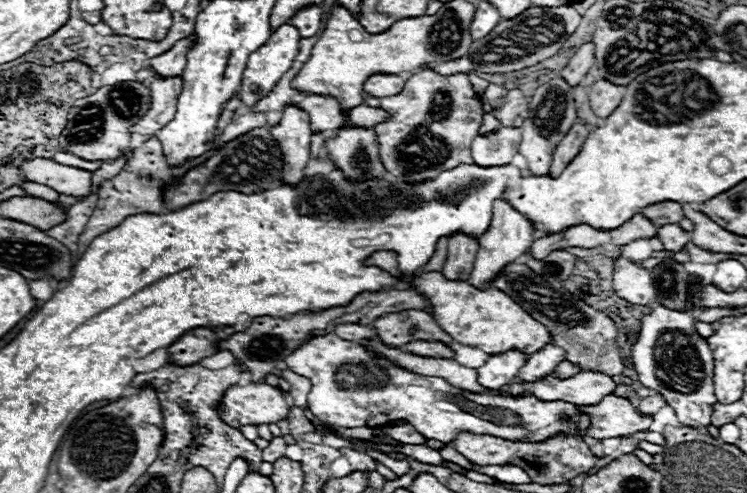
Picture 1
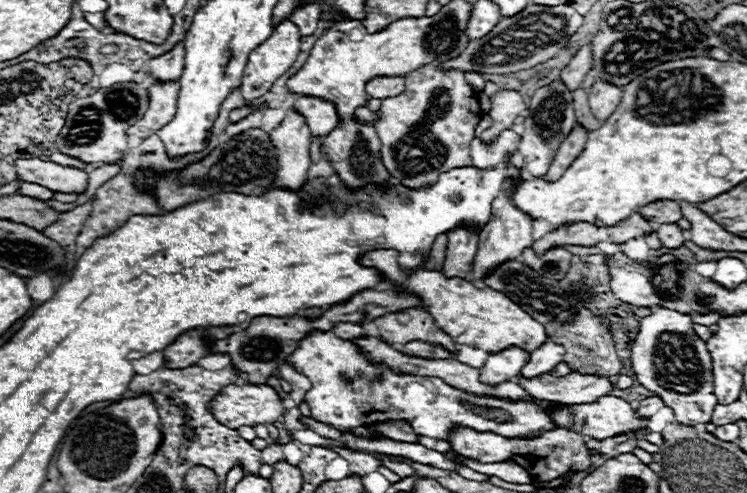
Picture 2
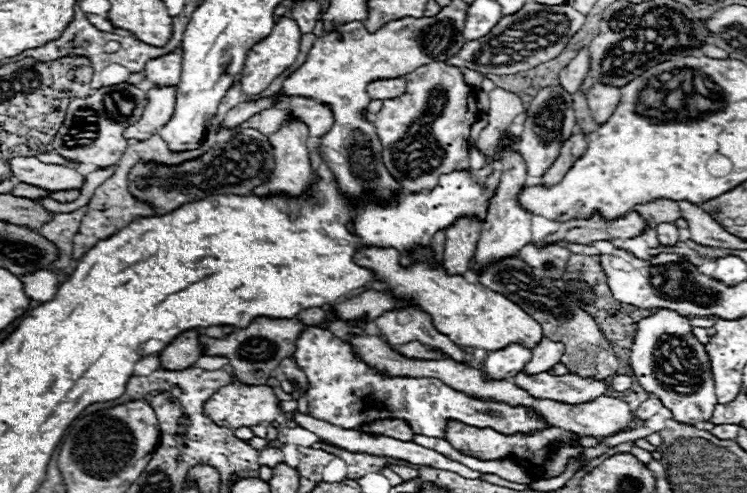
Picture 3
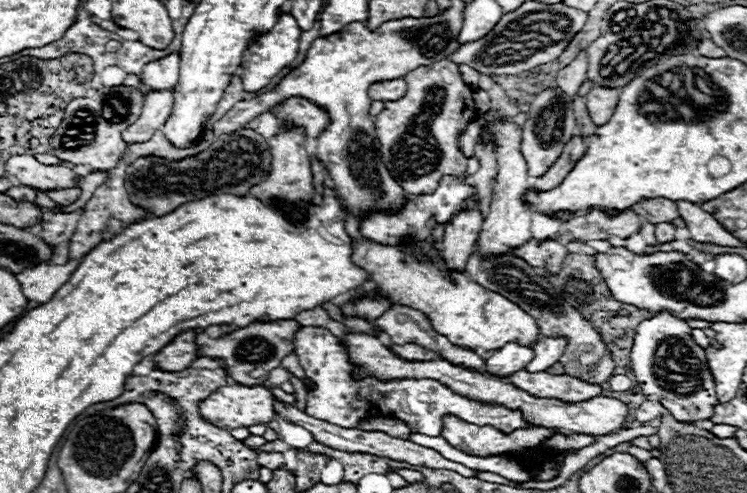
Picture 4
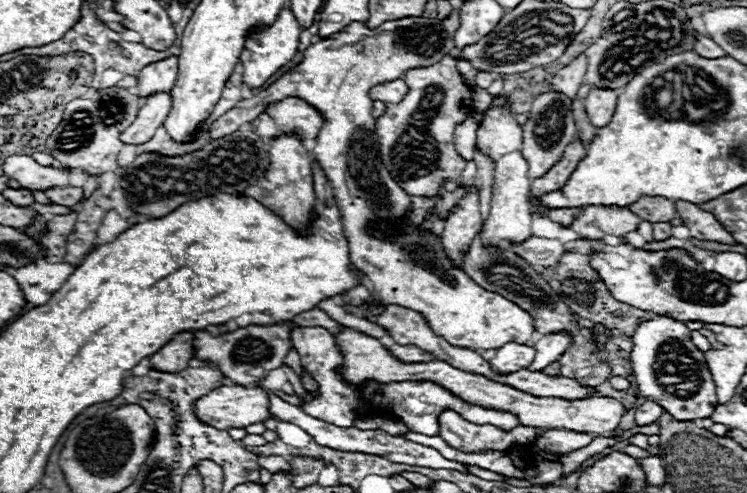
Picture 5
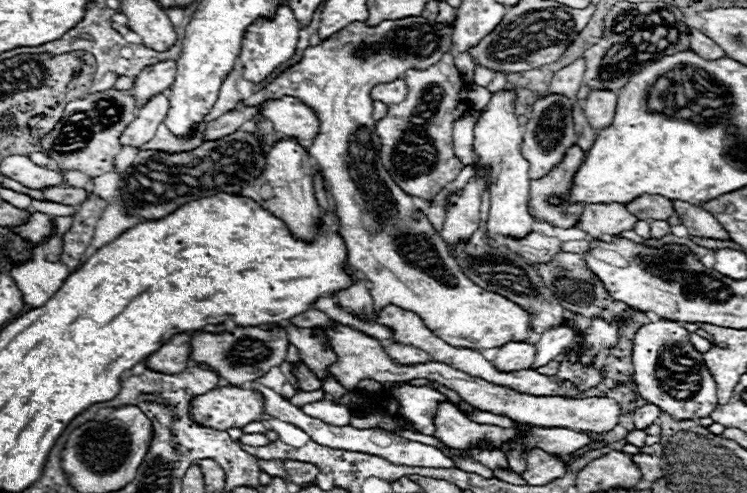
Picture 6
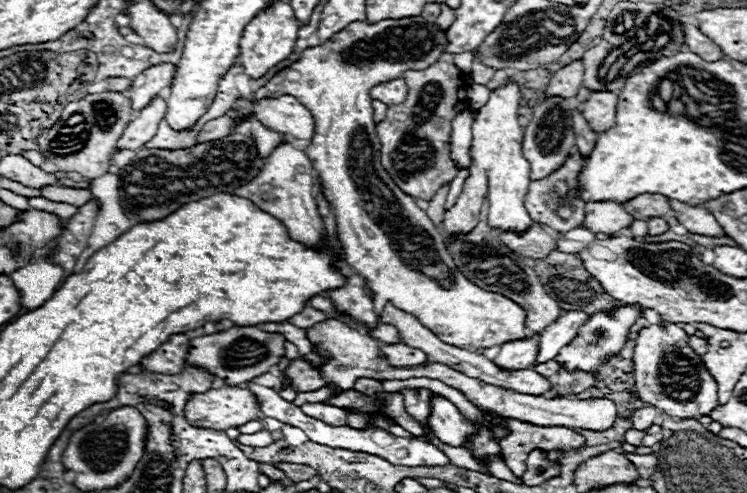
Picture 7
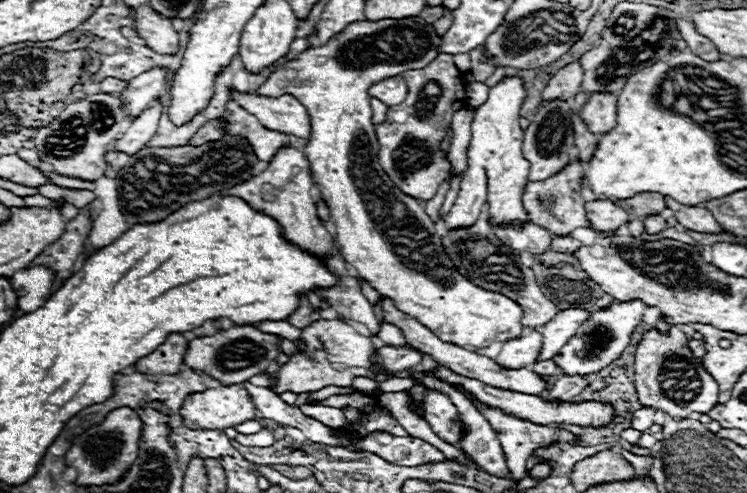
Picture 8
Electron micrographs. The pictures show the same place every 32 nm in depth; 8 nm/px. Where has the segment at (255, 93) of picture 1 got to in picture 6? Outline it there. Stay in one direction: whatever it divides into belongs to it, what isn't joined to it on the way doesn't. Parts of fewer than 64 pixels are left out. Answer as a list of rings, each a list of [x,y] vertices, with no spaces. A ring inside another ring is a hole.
[[[280,6],[274,20],[254,22],[254,26],[250,26],[246,30],[246,36],[242,40],[242,52],[240,52],[240,62],[244,68],[242,76],[252,84],[264,82],[280,64],[284,64],[286,60],[290,60],[294,56],[296,46],[298,46],[300,28],[302,26],[298,24],[298,20],[294,18],[294,14],[288,6]]]

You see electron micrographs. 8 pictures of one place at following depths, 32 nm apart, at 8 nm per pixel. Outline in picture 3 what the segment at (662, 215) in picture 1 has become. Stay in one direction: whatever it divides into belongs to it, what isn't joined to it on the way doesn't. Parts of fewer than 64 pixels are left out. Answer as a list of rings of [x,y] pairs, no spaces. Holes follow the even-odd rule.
[[[654,200],[642,206],[634,208],[650,226],[658,226],[662,222],[676,222],[682,218],[678,202],[668,202],[668,200]]]

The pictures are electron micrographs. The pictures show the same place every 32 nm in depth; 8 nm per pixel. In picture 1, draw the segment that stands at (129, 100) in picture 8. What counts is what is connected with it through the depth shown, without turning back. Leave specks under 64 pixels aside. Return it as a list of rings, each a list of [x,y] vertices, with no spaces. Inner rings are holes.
[[[182,38],[166,54],[150,58],[150,64],[154,66],[158,76],[180,76],[182,70],[186,68],[186,54],[190,48],[192,48],[192,38]]]

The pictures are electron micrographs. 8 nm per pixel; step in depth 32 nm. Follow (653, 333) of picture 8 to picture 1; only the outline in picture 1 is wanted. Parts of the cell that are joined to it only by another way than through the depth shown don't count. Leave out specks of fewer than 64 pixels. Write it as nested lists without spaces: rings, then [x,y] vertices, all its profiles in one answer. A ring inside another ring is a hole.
[[[656,306],[650,314],[646,314],[642,318],[642,330],[640,336],[636,340],[636,344],[632,346],[632,362],[634,368],[638,372],[638,380],[646,386],[652,388],[656,392],[660,392],[668,406],[672,406],[676,410],[678,420],[684,426],[690,428],[708,428],[710,426],[710,414],[712,414],[712,404],[718,402],[714,396],[714,384],[712,384],[712,376],[714,376],[714,356],[712,350],[706,342],[706,338],[702,338],[696,328],[694,328],[694,316],[692,316],[694,306],[686,306],[684,312],[678,310],[670,310],[664,306]]]

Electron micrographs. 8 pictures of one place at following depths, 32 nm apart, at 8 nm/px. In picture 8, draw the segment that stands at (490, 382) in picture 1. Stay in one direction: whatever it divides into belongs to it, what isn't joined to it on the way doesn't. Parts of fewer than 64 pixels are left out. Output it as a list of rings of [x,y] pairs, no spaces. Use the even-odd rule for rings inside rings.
[[[532,330],[520,338],[506,340],[502,352],[496,356],[496,362],[500,366],[506,366],[508,370],[518,370],[522,366],[534,364],[540,354],[540,348],[542,348],[542,334]]]

